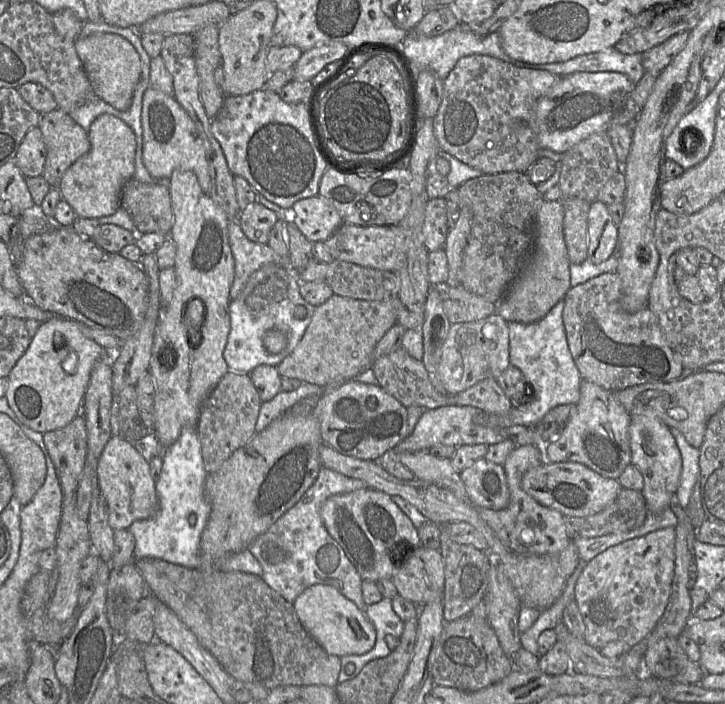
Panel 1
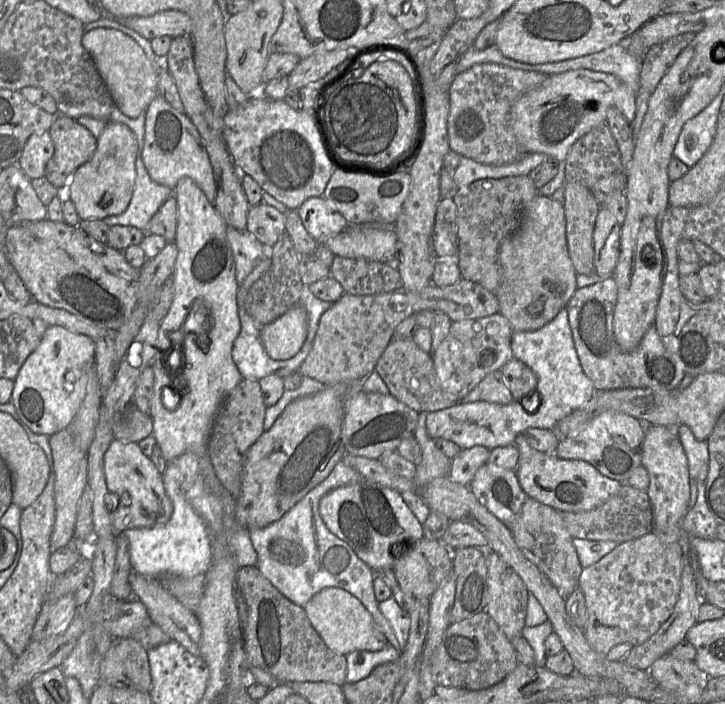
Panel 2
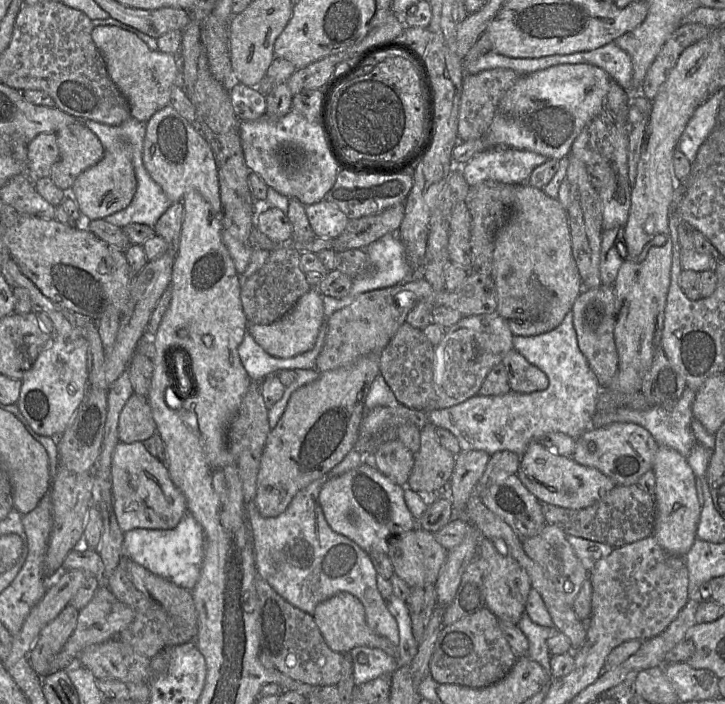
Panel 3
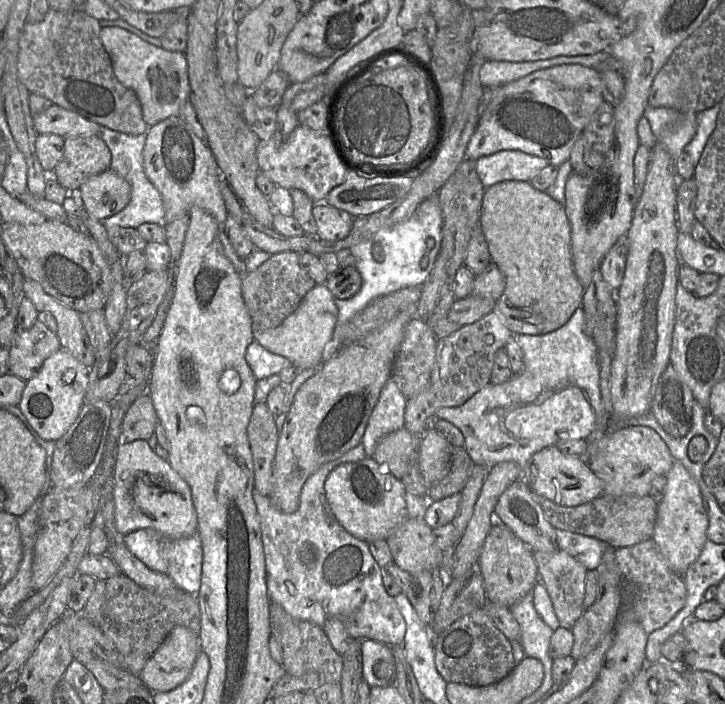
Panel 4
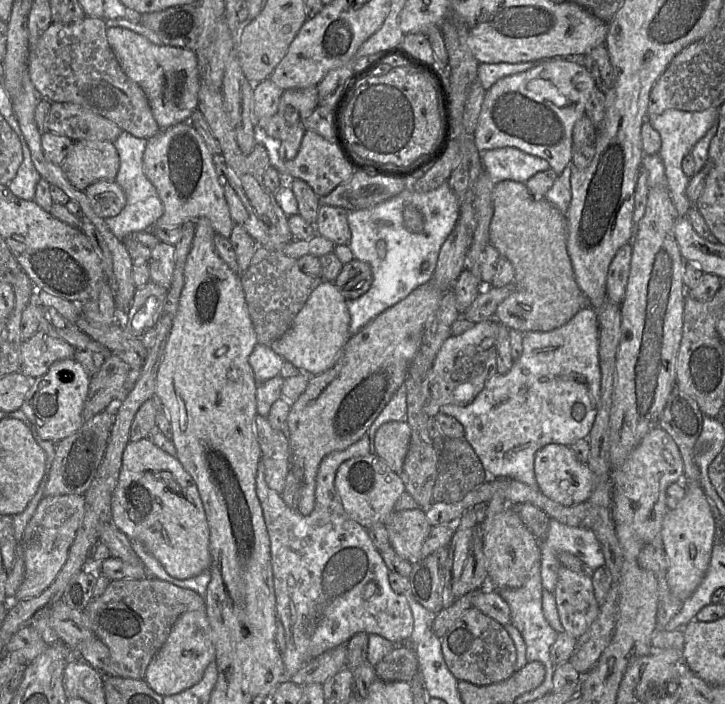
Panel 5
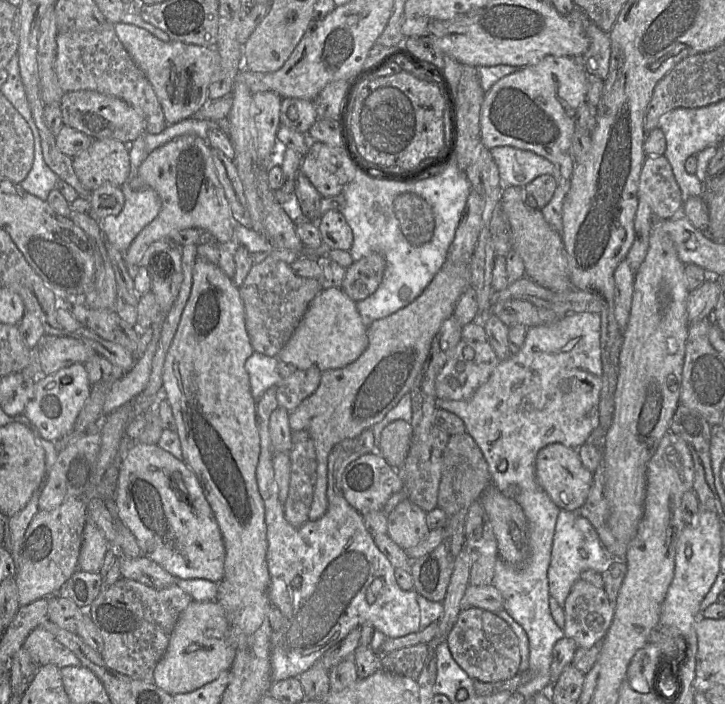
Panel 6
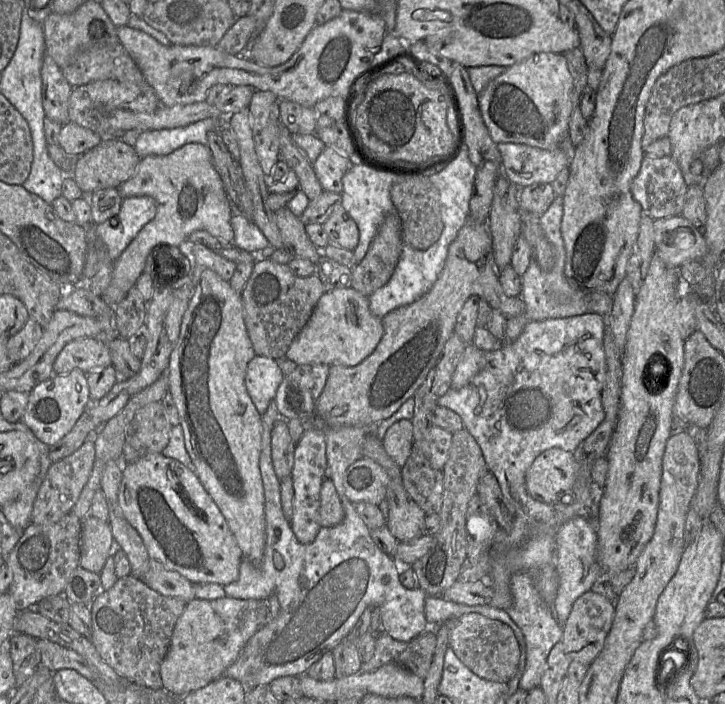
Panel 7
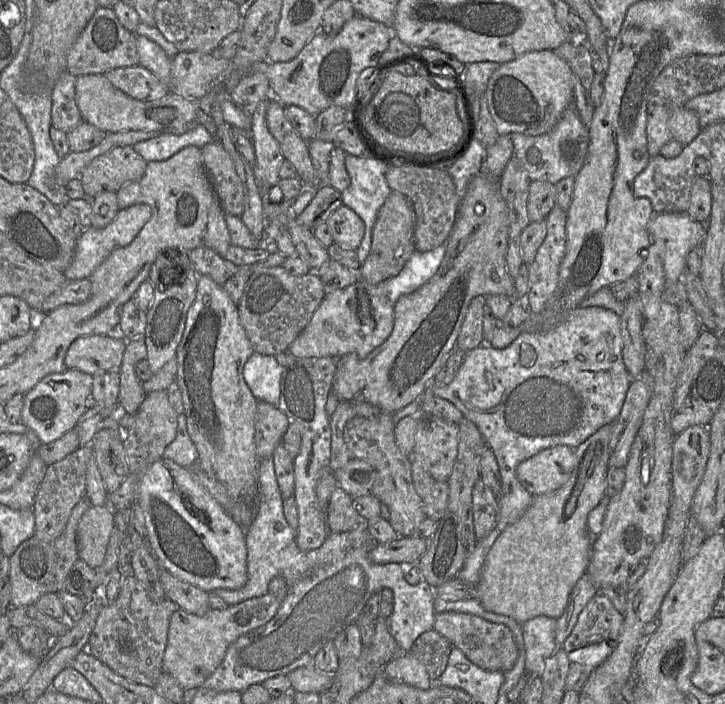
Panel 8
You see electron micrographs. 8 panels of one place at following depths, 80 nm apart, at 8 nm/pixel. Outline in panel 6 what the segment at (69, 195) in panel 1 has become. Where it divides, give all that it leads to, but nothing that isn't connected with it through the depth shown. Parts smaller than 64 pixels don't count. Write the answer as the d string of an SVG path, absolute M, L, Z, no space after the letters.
M103 184L90 191L90 210L88 214L97 221L107 216L118 215L124 205L124 195L120 187L121 186Z

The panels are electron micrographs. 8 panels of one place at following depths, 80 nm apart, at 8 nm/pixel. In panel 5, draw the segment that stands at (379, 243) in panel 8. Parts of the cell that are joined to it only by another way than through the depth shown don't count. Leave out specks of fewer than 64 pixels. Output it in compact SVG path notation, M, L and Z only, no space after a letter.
M353 259L342 266L333 283L345 300L354 300L369 290L372 280L371 266L366 262Z

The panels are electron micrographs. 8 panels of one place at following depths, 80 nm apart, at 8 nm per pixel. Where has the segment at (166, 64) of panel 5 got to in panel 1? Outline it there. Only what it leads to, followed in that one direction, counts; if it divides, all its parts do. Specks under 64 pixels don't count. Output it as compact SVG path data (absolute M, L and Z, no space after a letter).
M97 33L77 39L75 48L95 95L119 111L129 110L141 77L141 59L134 46L120 35Z

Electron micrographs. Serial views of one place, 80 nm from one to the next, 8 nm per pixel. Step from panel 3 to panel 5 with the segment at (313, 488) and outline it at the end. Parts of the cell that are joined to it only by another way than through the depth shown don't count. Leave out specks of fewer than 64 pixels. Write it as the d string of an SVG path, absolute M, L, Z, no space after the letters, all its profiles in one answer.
M367 433L360 438L358 441L350 445L343 450L333 451L323 458L321 461L317 476L316 476L316 487L315 487L315 506L309 515L302 515L297 510L289 508L282 496L276 491L272 490L266 483L265 472L263 464L260 460L257 474L256 474L256 494L261 504L263 511L263 517L267 529L267 533L270 540L270 555L271 555L271 569L273 576L273 587L276 599L276 616L277 620L282 623L285 633L285 649L281 653L282 661L285 668L285 679L289 679L307 664L309 664L313 659L325 653L326 651L335 648L340 645L345 645L349 639L359 632L365 632L367 634L377 634L383 638L389 640L394 645L401 645L406 642L413 632L413 615L408 603L407 598L403 594L397 594L391 587L389 583L389 573L390 570L386 566L381 553L376 549L373 542L371 541L368 531L361 524L351 519L347 512L344 510L341 498L335 488L335 476L338 467L345 461L352 459L354 457L366 456L372 453L372 449L369 443L369 437Z

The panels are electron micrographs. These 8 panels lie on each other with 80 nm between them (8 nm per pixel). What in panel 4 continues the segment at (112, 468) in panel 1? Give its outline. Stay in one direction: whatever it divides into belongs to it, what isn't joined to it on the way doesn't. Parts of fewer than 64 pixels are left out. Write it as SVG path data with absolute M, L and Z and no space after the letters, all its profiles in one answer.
M148 440L121 442L118 445L115 463L114 501L115 526L117 532L122 536L139 529L151 529L169 538L187 537L198 531L197 513L193 505L190 486L167 460L159 457L151 449Z

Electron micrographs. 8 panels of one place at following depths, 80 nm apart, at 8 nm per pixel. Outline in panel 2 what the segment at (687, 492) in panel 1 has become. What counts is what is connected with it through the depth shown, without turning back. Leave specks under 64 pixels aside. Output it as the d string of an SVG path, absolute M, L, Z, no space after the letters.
M686 425L679 426L677 436L683 446L688 462L690 508L697 500L697 477L699 476L700 478L703 478L703 480L706 480L707 477L709 464L708 443L706 440L697 440L691 429Z

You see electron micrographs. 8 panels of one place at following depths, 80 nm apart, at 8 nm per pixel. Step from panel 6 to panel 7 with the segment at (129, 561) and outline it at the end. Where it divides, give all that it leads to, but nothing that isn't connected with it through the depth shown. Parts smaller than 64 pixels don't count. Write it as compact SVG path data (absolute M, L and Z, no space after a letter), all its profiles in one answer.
M151 559L150 568L141 581L164 596L179 598L187 603L196 598L194 583L179 573L166 569L154 559Z

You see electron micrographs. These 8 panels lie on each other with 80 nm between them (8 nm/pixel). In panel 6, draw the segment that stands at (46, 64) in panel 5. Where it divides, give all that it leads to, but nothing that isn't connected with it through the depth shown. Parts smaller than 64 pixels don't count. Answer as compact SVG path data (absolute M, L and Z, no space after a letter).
M104 22L93 31L58 33L55 70L66 92L94 90L124 100L145 119L145 134L158 134L166 127L161 104L152 85L136 65L115 33L114 24Z

